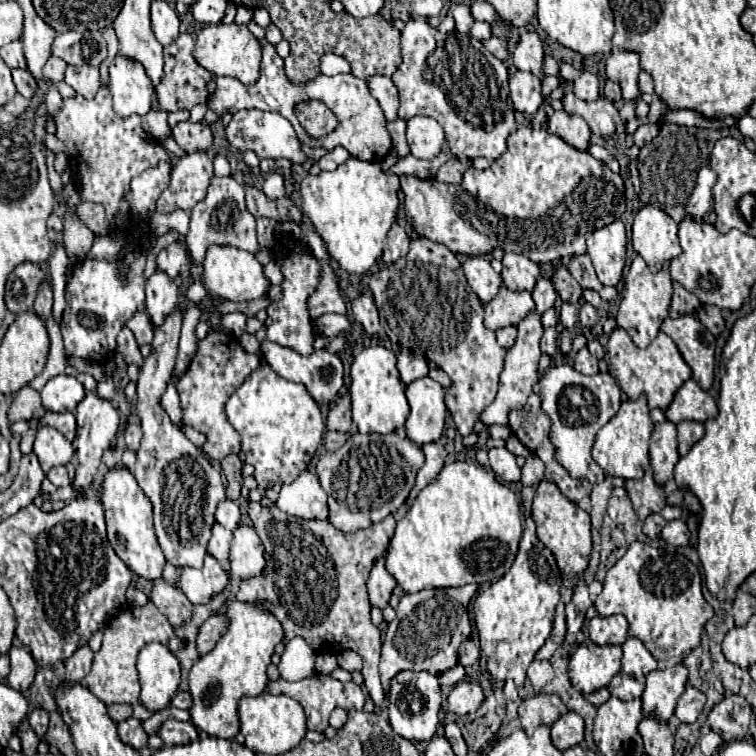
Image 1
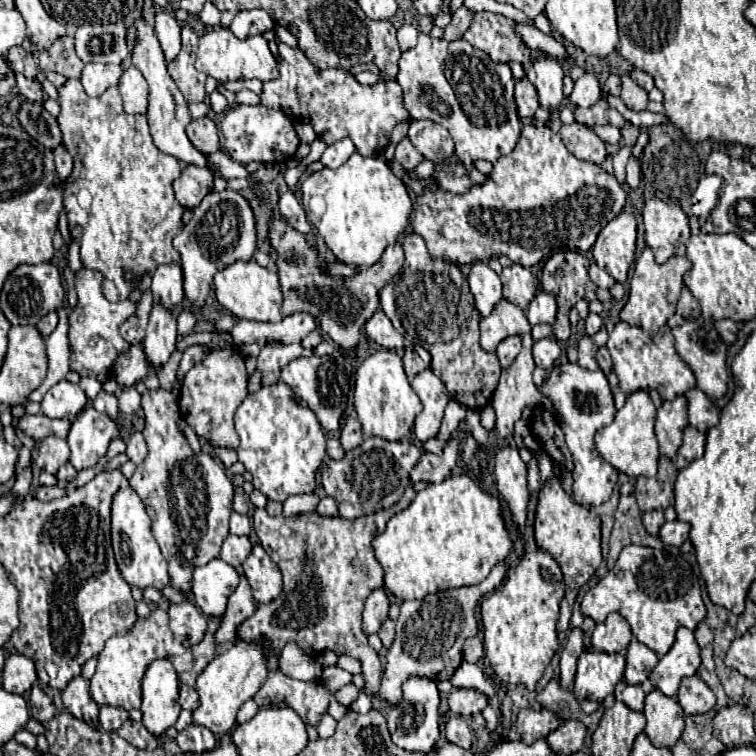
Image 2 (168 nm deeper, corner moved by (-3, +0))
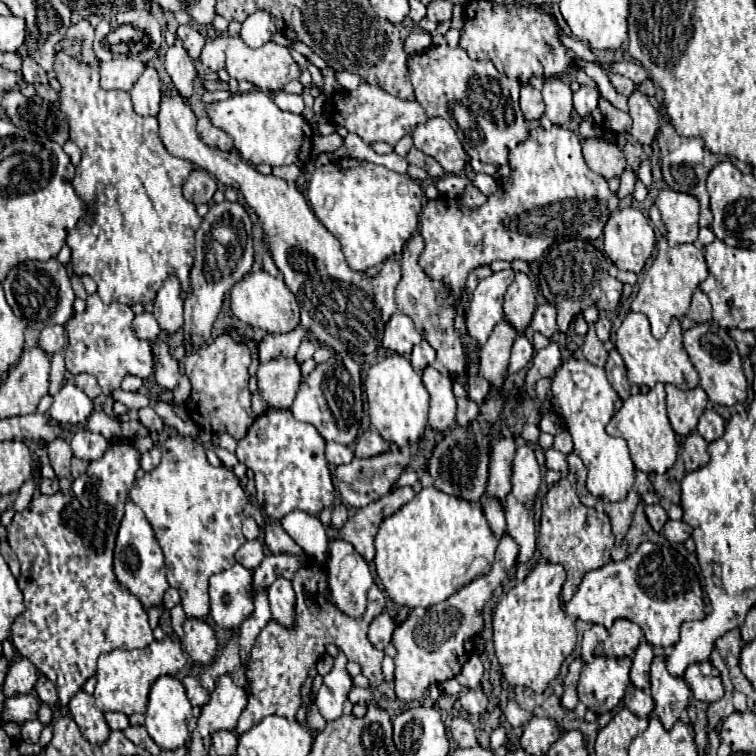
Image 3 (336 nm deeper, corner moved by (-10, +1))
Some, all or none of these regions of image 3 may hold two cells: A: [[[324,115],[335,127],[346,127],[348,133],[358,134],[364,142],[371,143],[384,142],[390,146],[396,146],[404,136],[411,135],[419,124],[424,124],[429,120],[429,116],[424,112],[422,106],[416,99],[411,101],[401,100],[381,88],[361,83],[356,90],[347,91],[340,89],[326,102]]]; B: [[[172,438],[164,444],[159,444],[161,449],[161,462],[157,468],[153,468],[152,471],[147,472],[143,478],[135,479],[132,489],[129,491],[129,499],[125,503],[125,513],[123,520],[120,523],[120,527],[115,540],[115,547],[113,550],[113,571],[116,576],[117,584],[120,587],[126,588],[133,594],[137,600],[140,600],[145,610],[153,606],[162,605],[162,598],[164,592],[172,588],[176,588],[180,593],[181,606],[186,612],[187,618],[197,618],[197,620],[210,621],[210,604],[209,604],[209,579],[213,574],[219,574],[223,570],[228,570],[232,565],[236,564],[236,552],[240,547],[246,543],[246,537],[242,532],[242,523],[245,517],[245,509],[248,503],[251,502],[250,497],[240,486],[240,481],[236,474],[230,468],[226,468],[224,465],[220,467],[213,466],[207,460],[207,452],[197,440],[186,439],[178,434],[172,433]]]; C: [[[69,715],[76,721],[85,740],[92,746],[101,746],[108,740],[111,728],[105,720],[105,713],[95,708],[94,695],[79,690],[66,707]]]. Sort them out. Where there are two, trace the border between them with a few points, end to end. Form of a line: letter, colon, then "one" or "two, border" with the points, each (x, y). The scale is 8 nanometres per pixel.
A: one
B: two, border (129, 499), (143, 512), (153, 531), (155, 540), (163, 553), (165, 576), (169, 586)
C: one

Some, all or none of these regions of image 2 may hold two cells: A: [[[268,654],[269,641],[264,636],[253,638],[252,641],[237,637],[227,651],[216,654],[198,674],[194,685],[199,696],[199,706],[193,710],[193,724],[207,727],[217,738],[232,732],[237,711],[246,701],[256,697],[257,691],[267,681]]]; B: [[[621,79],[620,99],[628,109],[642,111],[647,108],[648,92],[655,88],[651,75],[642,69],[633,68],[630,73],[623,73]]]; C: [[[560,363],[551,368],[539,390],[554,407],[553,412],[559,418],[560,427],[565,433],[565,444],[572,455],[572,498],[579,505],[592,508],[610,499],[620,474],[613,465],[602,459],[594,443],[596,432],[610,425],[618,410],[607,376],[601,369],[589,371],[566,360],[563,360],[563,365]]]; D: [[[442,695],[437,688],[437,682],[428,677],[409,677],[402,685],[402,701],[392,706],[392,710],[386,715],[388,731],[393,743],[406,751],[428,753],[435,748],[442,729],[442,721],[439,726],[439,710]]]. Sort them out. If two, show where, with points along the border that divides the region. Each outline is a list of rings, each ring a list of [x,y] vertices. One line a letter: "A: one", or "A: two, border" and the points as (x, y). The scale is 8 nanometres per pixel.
A: one
B: two, border (630, 73), (630, 76), (642, 88), (648, 91)
C: one
D: one

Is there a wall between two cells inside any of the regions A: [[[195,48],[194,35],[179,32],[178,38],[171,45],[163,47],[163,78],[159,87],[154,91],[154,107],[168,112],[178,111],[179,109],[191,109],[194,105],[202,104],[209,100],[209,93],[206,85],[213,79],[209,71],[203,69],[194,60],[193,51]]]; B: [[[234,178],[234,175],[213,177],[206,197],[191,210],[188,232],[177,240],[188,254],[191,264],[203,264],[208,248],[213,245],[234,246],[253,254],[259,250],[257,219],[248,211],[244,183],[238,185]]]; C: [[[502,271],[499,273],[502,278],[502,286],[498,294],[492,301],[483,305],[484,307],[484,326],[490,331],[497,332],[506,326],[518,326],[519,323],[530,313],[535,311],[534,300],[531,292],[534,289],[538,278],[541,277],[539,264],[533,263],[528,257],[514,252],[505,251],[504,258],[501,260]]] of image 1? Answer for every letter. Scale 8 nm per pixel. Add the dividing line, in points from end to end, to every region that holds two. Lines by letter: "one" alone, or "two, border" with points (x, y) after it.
A: one
B: one
C: two, border (502, 286), (510, 290), (526, 290), (530, 293)

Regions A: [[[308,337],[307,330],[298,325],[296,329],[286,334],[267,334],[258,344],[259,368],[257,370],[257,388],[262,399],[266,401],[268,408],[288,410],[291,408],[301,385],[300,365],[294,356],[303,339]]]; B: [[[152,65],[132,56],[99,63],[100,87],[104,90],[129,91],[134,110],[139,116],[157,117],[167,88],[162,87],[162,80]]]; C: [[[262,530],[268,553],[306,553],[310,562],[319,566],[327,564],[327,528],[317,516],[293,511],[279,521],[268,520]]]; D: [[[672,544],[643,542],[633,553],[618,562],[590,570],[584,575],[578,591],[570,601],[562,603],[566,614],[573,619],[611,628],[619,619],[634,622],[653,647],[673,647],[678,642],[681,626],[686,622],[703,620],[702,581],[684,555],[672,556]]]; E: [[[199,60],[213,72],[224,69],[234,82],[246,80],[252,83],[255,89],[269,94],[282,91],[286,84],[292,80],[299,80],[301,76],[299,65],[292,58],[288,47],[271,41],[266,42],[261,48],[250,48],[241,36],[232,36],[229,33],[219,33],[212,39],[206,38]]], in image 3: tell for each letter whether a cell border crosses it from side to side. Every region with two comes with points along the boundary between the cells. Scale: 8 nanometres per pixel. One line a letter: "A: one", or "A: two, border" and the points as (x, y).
A: two, border (293, 358), (280, 357), (260, 364)
B: two, border (147, 64), (138, 78), (129, 91)
C: two, border (279, 521), (285, 533), (303, 552)
D: one
E: one

